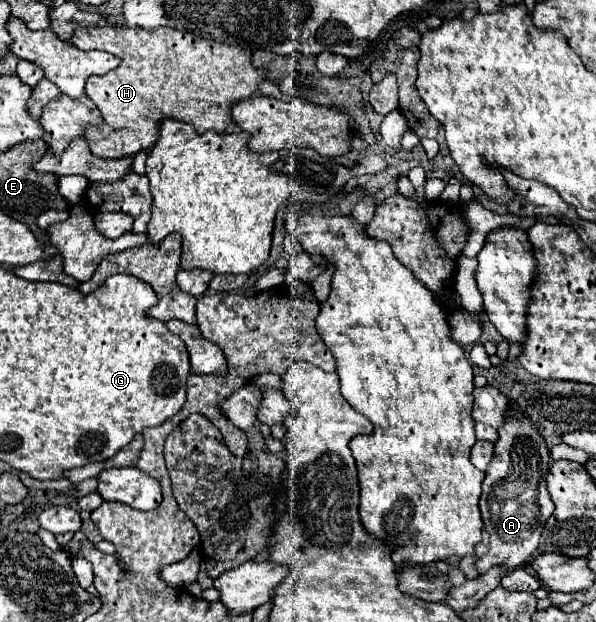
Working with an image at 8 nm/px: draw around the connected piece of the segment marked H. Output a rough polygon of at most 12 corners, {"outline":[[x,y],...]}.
{"outline":[[159,27],[77,29],[121,65],[89,77],[93,155],[155,145],[161,119],[227,135],[269,71],[241,45]]}

